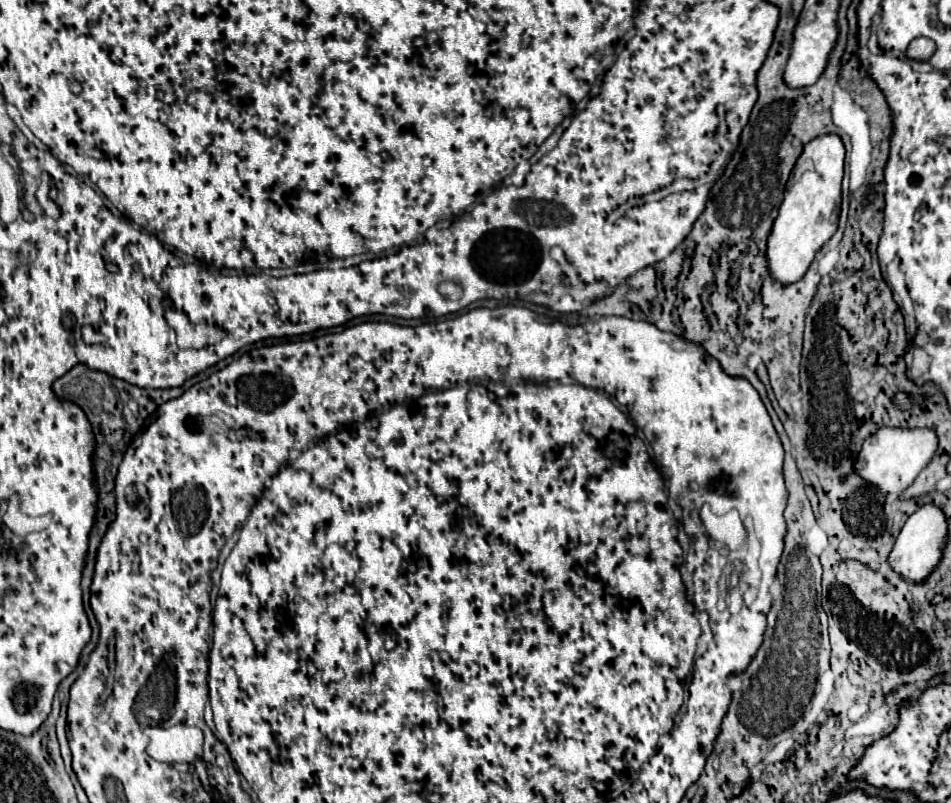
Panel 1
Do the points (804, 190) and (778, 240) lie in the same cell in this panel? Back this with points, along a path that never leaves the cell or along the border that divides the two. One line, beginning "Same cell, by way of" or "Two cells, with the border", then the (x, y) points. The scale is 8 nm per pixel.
Same cell, by way of (804, 217)

